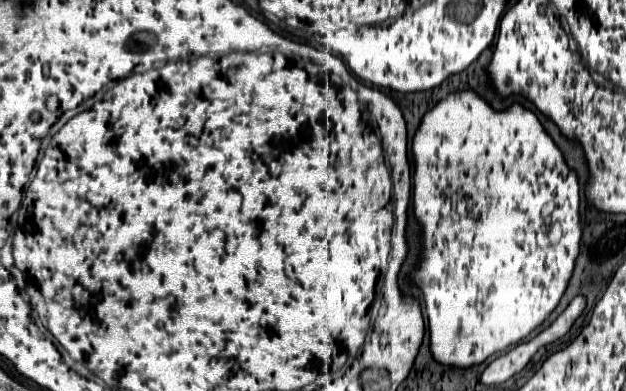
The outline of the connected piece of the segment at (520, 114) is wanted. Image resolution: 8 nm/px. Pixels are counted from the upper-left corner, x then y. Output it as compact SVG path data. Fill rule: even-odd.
M471 89L449 93L445 99L441 99L435 107L431 107L423 115L423 119L421 119L421 123L419 123L415 135L413 135L411 151L413 151L414 163L412 206L423 233L421 261L415 271L411 275L407 275L407 283L417 285L425 295L423 299L425 299L425 305L427 305L427 321L429 321L429 349L431 349L433 359L441 365L467 369L467 367L483 363L487 357L491 357L495 353L501 353L511 345L517 345L519 341L523 341L559 305L559 301L561 301L561 297L563 297L563 293L569 285L569 279L573 275L575 261L579 257L581 237L583 237L583 221L581 221L581 213L579 213L579 209L581 209L579 177L577 177L577 171L571 169L565 163L565 157L563 157L561 149L557 147L557 143L551 139L551 135L545 131L545 127L541 125L541 121L537 119L537 115L531 109L523 107L521 103L513 103L511 107L507 107L503 111L497 111L477 91L471 91ZM555 221L561 223L563 237L557 245L551 245L547 241L547 233L549 233L549 229Z

